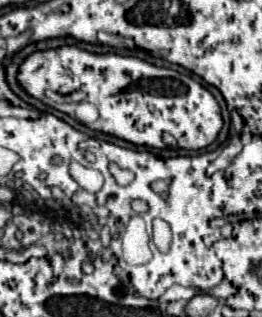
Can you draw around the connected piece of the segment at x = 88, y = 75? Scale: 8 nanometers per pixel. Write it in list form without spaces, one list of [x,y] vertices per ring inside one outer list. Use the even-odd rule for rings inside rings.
[[[60,46],[54,50],[38,50],[32,52],[22,66],[18,68],[16,74],[18,84],[22,90],[46,104],[52,104],[48,100],[46,90],[54,90],[58,94],[70,94],[74,90],[82,90],[86,94],[86,100],[98,108],[98,120],[90,124],[92,130],[104,132],[110,136],[118,136],[126,142],[132,142],[136,146],[150,146],[150,148],[164,148],[162,142],[162,132],[172,134],[178,140],[178,146],[184,150],[200,150],[210,146],[218,132],[222,130],[222,114],[216,98],[196,80],[192,80],[188,74],[176,72],[172,68],[160,68],[150,62],[144,62],[142,58],[136,56],[120,56],[120,54],[92,54],[92,52],[82,50],[78,46]]]

